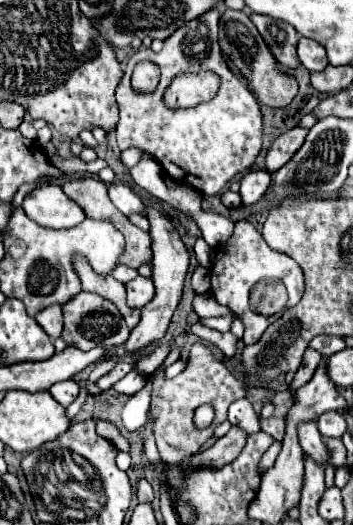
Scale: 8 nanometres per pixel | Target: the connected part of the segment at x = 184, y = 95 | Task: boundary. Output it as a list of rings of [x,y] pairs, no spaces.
[[[198,73],[198,75],[178,75],[166,91],[168,107],[194,107],[206,99],[212,99],[218,91],[218,75]]]

